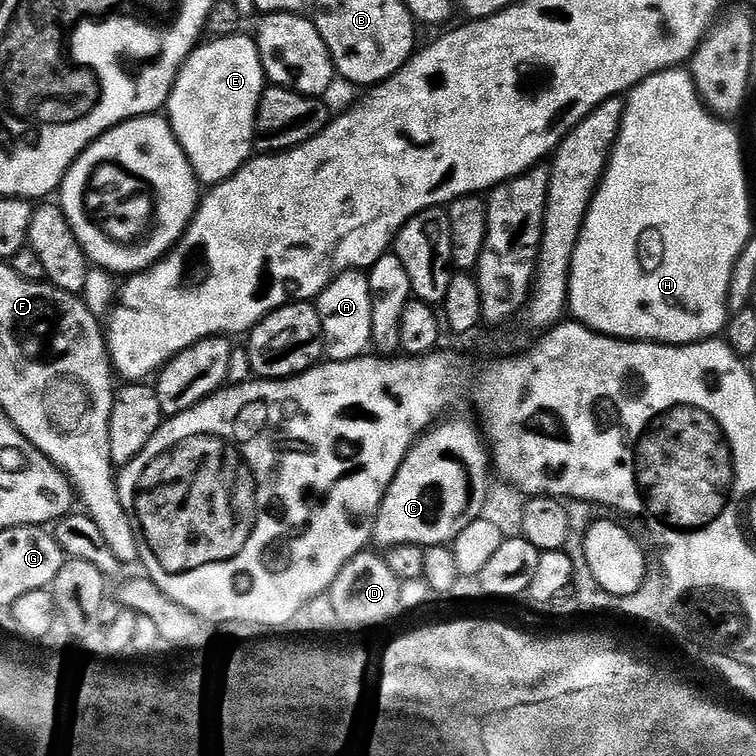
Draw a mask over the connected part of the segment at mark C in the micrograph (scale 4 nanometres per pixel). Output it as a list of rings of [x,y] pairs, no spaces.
[[[447,420],[429,428],[412,445],[398,474],[390,482],[376,512],[376,519],[372,521],[372,535],[375,543],[381,544],[381,549],[397,548],[403,544],[416,544],[423,549],[448,546],[462,534],[466,526],[482,516],[490,487],[490,449],[475,423]]]

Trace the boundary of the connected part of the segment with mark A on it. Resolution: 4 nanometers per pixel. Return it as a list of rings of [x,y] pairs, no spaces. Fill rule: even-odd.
[[[360,270],[341,272],[332,279],[330,286],[317,296],[315,306],[320,311],[324,331],[324,356],[329,361],[346,362],[365,355],[372,343],[372,299],[370,282]]]

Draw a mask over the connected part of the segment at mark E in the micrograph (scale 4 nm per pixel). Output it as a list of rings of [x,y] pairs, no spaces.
[[[251,35],[224,36],[221,40],[203,44],[193,48],[192,55],[180,67],[172,92],[168,95],[166,119],[172,126],[177,142],[192,163],[197,180],[201,185],[215,186],[229,180],[253,155],[256,111],[266,87],[266,77],[260,51]]]

